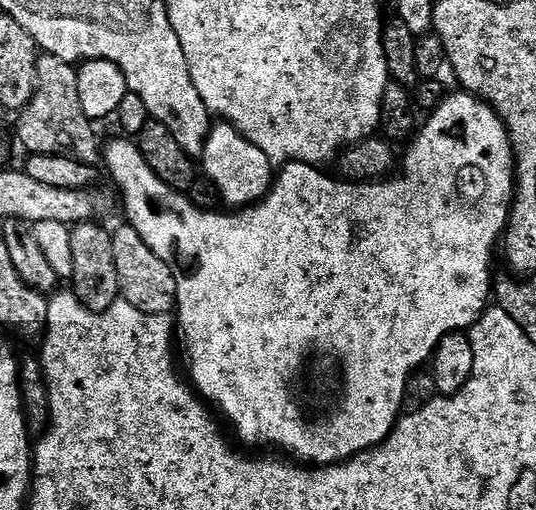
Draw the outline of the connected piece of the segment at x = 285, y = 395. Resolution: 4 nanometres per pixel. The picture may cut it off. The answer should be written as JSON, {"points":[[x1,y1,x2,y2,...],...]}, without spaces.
{"points":[[458,91,458,94,447,96,445,101,438,104,437,109,429,114,430,117,426,121,426,126,419,128,415,132,412,140,405,146,406,158,401,158,400,169,402,165,402,174,399,177,390,175,385,180,363,181,361,183,351,183,345,179,337,179,333,181,328,174,322,173,321,168,313,165,306,165,300,159,291,160,283,169,277,170,274,184,267,191,265,197,258,202,257,205,248,205,239,208,237,211,230,211,230,214,222,213,223,211,207,211,198,209,194,206,189,196,185,192,168,187,168,183,164,183,156,175,156,171,152,171,152,167,148,167,148,163,144,159,144,155,138,150,137,144,130,139,122,139,126,141,114,141,110,146,106,145,104,149,104,164,110,168,110,173,114,176,116,184,122,188,122,195,126,203,126,213,128,223,140,235,140,239,144,239,144,243,148,243,148,247,152,247,152,251,156,251,156,255,160,255,160,259,164,259,164,263,168,263,168,267,172,267,174,278,176,279,176,295,178,296,178,304,176,306,176,325,180,330,180,341,186,344,186,361,190,364,189,380,192,382,193,388,203,401,209,403,223,418,224,416,230,420,230,425,234,428,234,433,246,445,271,445,274,449,283,449,291,458,297,459,299,462,305,463,310,467,321,467,323,465,337,465,355,457,361,453,368,453,377,445,388,439,388,435,394,430,398,423,398,418,403,412,402,405,407,404,406,385,410,382,410,377,419,372,433,358,437,351,438,344,449,333,457,333,459,331,469,331,473,325,478,322,480,315,487,309,488,302,492,297,492,276,490,277,490,268,494,265,494,248,499,248,500,242,503,240,506,232,506,224,510,218,510,205,514,201,514,148,510,142,508,131,504,127,504,123,496,115,496,111,487,105,485,101,474,96,473,93]]}

